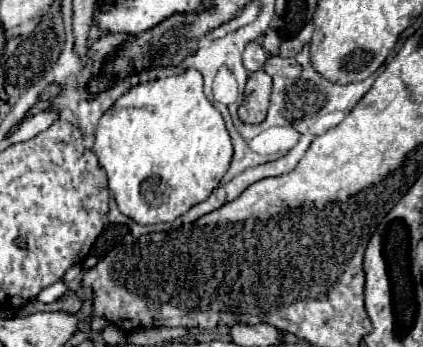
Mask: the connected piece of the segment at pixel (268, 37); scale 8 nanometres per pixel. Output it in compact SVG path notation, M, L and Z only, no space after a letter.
M268 29L268 31L266 31L262 47L264 47L268 53L272 53L272 55L276 55L276 53L278 53L278 47L280 47L280 39L278 39L278 35L276 35L276 31L274 31L274 29Z

